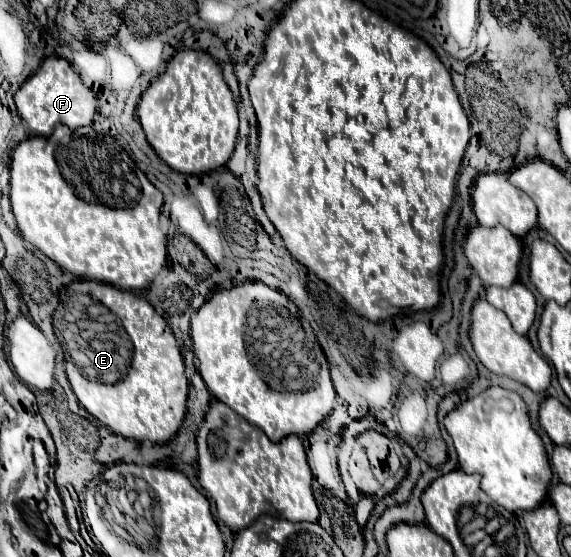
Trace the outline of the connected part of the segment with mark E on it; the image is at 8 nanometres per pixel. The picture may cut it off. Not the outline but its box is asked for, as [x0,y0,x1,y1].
[54,281,188,443]

